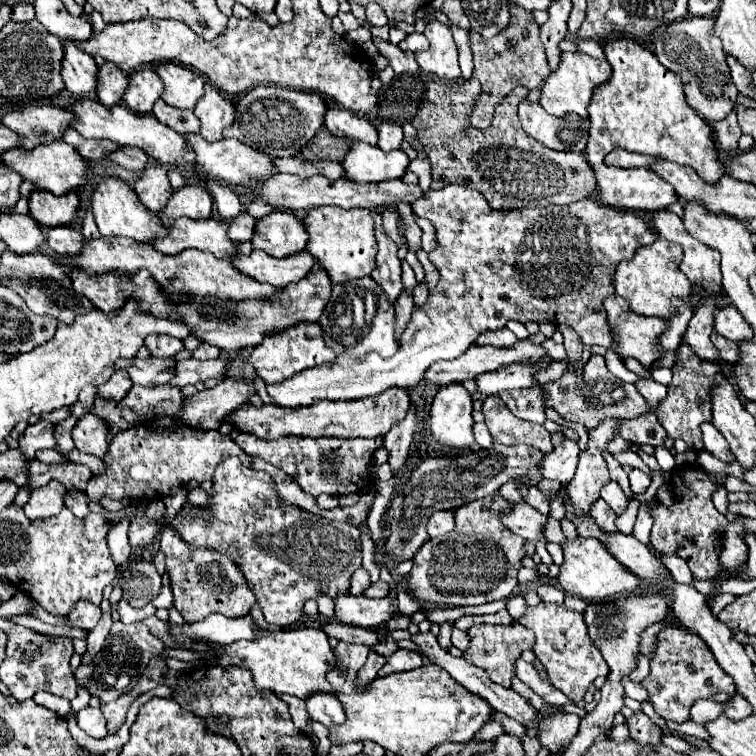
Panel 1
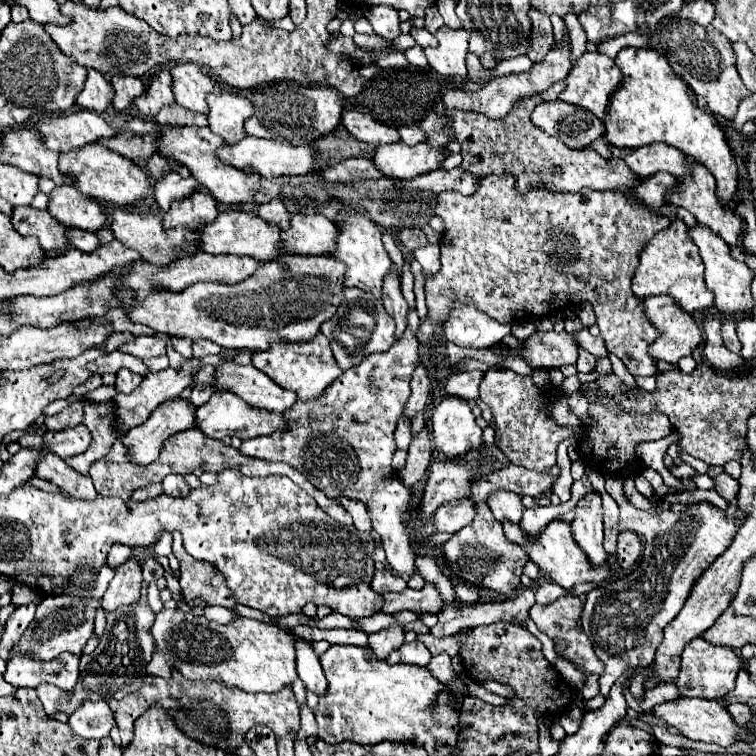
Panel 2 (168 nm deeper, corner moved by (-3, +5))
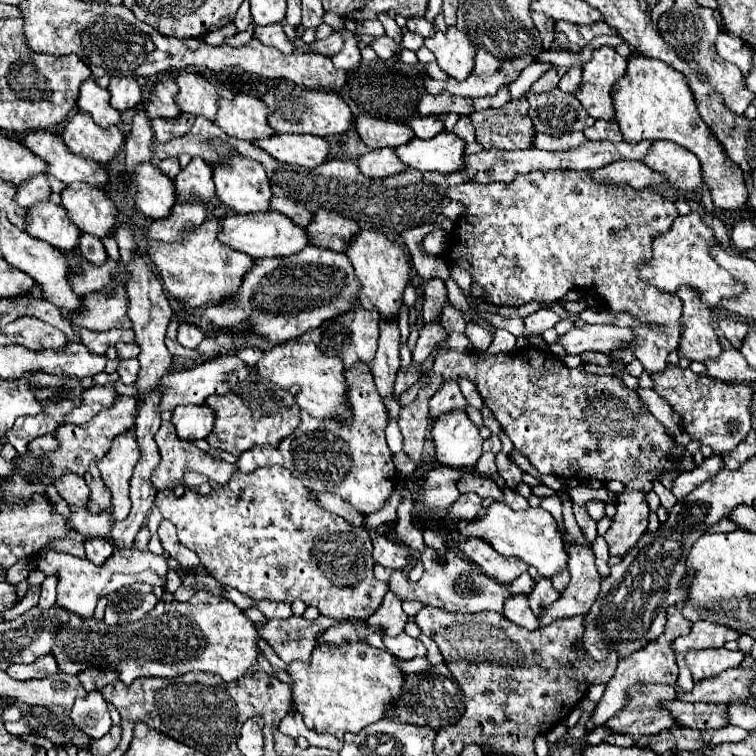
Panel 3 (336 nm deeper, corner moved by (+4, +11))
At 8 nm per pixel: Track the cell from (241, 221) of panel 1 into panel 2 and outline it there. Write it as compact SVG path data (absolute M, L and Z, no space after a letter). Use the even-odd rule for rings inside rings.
M271 200L267 204L261 204L255 208L255 214L261 214L261 218L267 218L267 222L275 222L283 230L289 228L289 212L281 200Z

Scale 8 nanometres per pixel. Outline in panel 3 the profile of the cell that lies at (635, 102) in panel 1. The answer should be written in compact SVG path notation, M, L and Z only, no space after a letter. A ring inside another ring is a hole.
M632 52L626 58L626 74L614 84L614 120L620 126L622 138L626 142L640 140L670 140L686 150L694 152L702 164L702 178L712 194L712 202L720 210L742 210L746 206L746 186L740 168L730 160L722 144L706 128L698 114L694 96L682 72L676 72L662 60L644 58L640 52Z

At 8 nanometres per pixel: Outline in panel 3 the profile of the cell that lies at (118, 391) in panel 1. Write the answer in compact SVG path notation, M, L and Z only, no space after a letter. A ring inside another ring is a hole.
M120 358L120 366L118 366L116 372L118 372L122 384L132 384L132 382L136 380L138 370L140 370L140 364L138 364L136 358L132 358L132 360L124 360L124 358Z

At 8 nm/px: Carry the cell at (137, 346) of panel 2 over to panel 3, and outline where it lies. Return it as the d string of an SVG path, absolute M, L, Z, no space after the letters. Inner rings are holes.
M72 328L76 334L80 334L82 344L94 352L94 354L104 354L110 346L116 346L118 342L134 342L134 330L108 330L108 332L90 332L84 328Z

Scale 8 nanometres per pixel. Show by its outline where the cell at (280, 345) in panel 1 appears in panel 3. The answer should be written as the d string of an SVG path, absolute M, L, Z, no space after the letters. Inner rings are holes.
M292 340L292 342L278 344L260 356L256 370L262 378L272 380L284 390L288 390L290 386L300 386L300 392L294 394L294 400L302 410L310 412L316 418L326 418L326 416L348 418L350 416L346 406L346 394L344 394L346 392L344 364L340 358L324 356L314 342L304 344L304 342Z

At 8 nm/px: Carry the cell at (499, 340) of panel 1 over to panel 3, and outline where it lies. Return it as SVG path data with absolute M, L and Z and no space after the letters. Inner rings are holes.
M440 278L428 280L426 288L424 288L424 306L422 306L424 322L436 322L438 316L442 314L442 308L446 302L448 302L446 284Z

